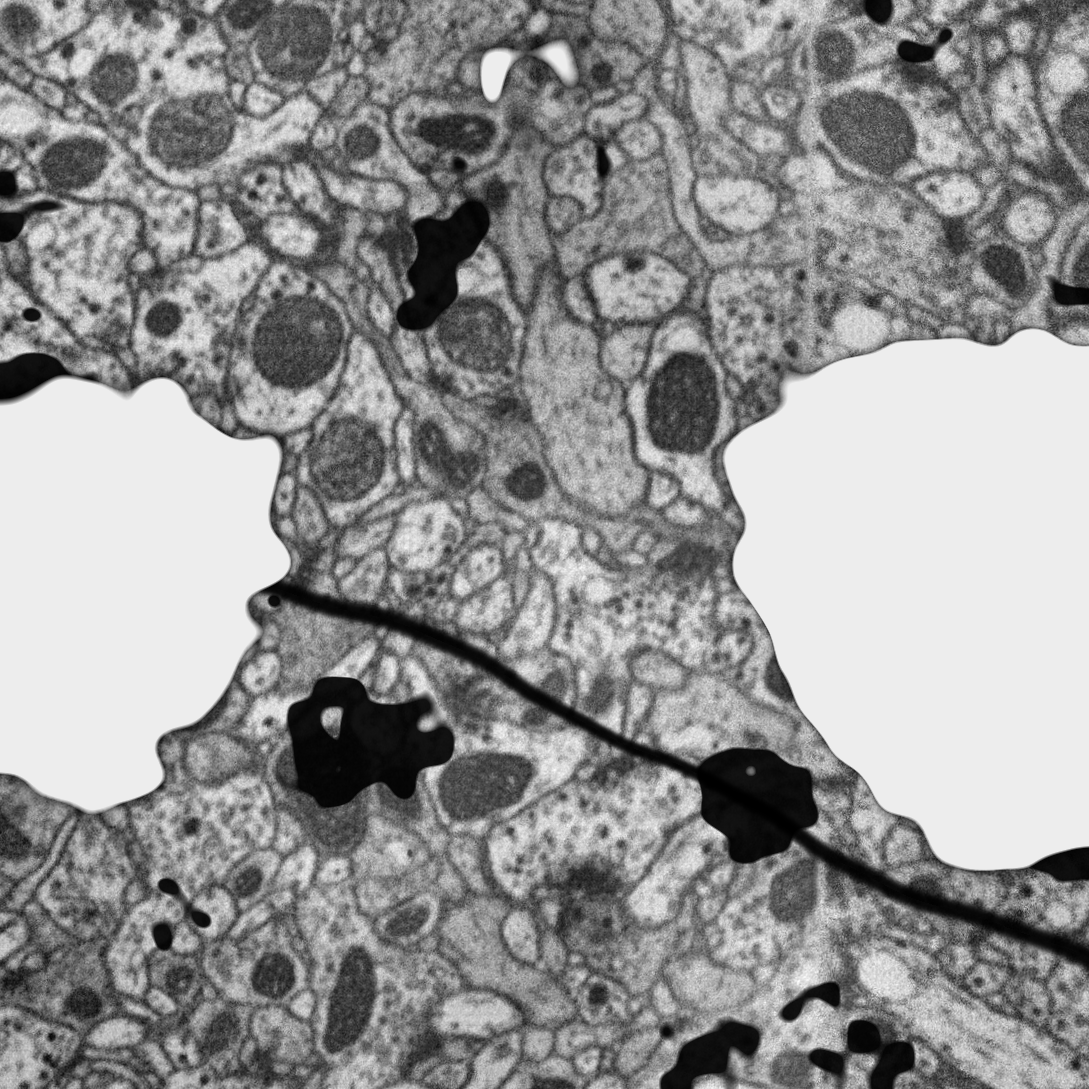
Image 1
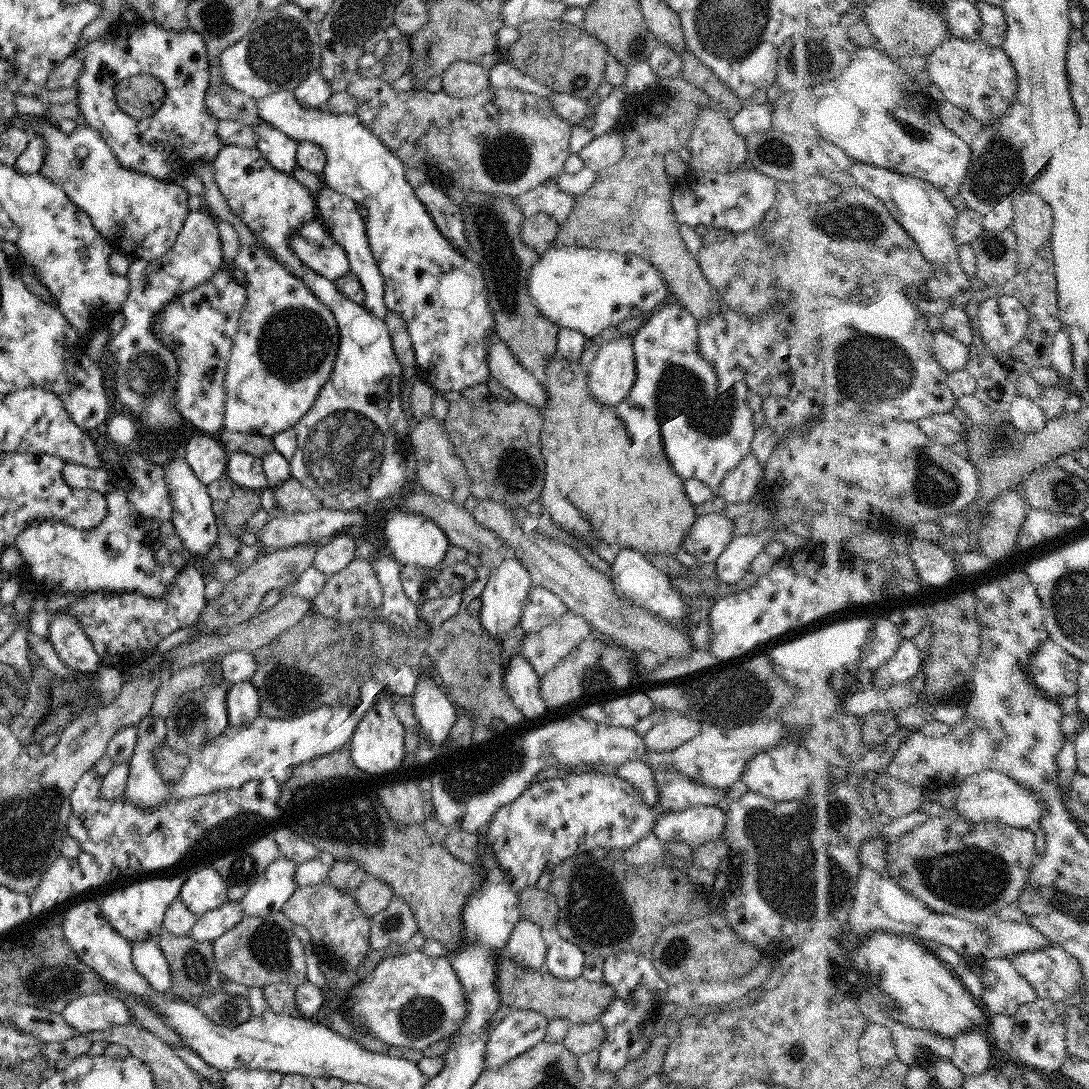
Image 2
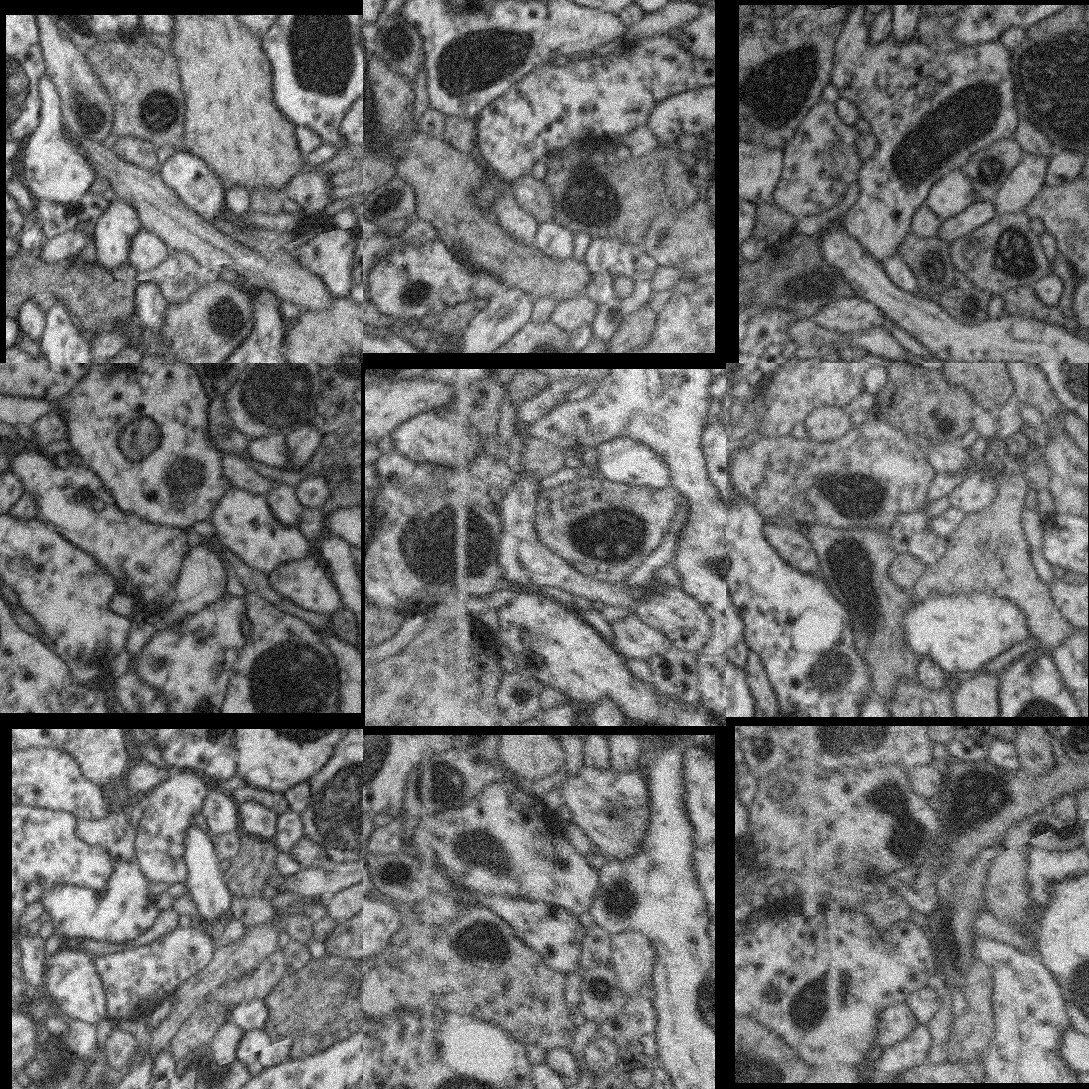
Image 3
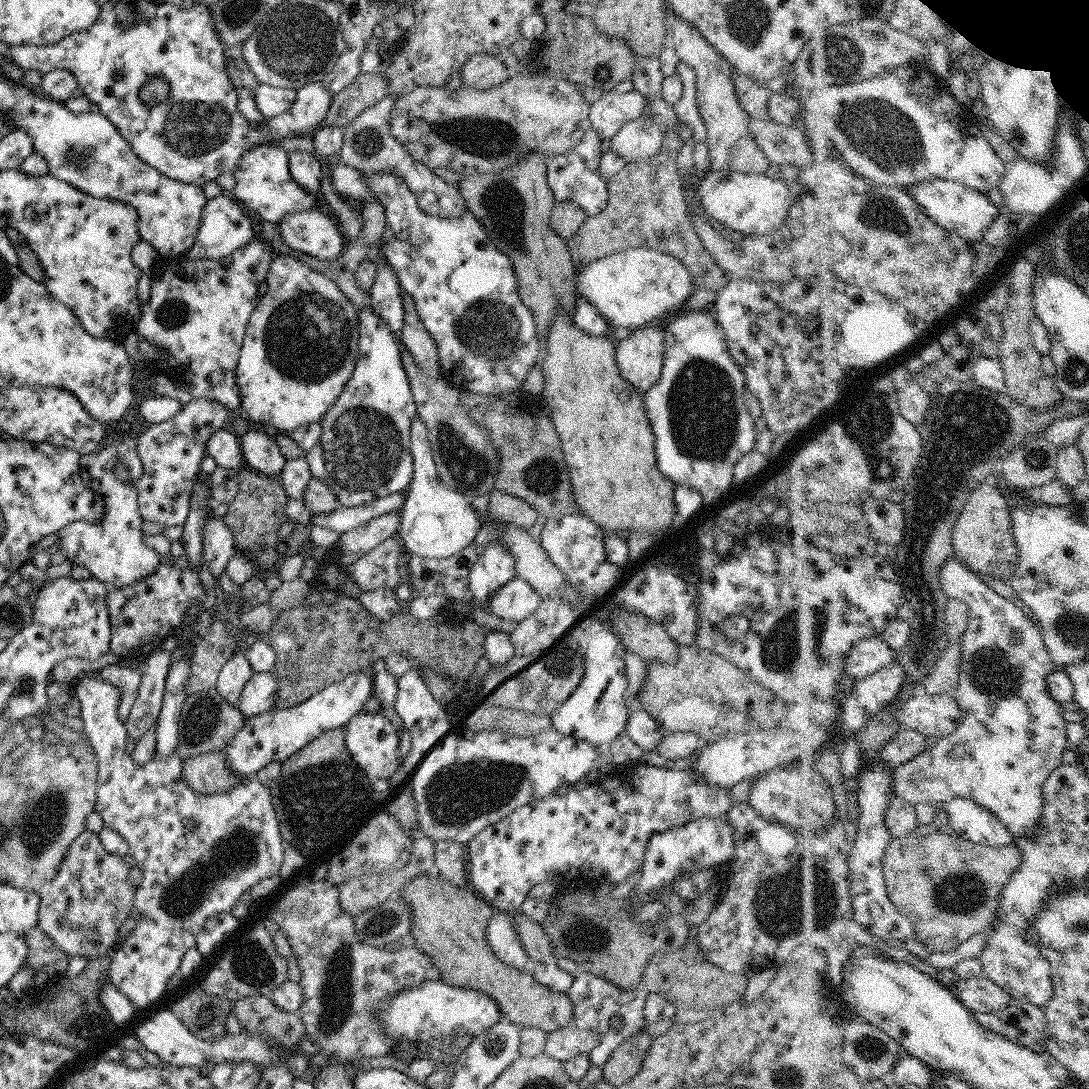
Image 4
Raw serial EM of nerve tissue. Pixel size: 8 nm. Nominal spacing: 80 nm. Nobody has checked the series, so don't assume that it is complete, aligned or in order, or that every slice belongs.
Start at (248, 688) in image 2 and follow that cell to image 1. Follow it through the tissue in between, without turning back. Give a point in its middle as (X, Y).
(262, 674)

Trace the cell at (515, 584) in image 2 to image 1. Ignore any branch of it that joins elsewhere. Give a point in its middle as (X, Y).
(482, 565)

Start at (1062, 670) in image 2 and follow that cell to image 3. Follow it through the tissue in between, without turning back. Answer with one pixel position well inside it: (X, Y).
(1082, 1051)

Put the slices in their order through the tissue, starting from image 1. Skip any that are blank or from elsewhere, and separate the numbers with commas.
1, 4, 3, 2

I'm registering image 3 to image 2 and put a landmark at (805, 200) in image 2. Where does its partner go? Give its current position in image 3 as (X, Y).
(429, 922)

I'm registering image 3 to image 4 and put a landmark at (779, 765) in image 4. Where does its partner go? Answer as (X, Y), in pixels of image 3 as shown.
(434, 411)

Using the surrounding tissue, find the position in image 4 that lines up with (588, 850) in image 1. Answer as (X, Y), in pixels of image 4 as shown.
(575, 856)

